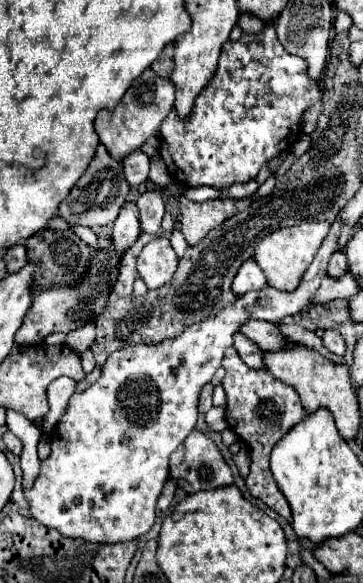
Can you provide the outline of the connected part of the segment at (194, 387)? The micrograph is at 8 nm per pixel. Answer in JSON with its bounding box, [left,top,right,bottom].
[24,217,344,543]

